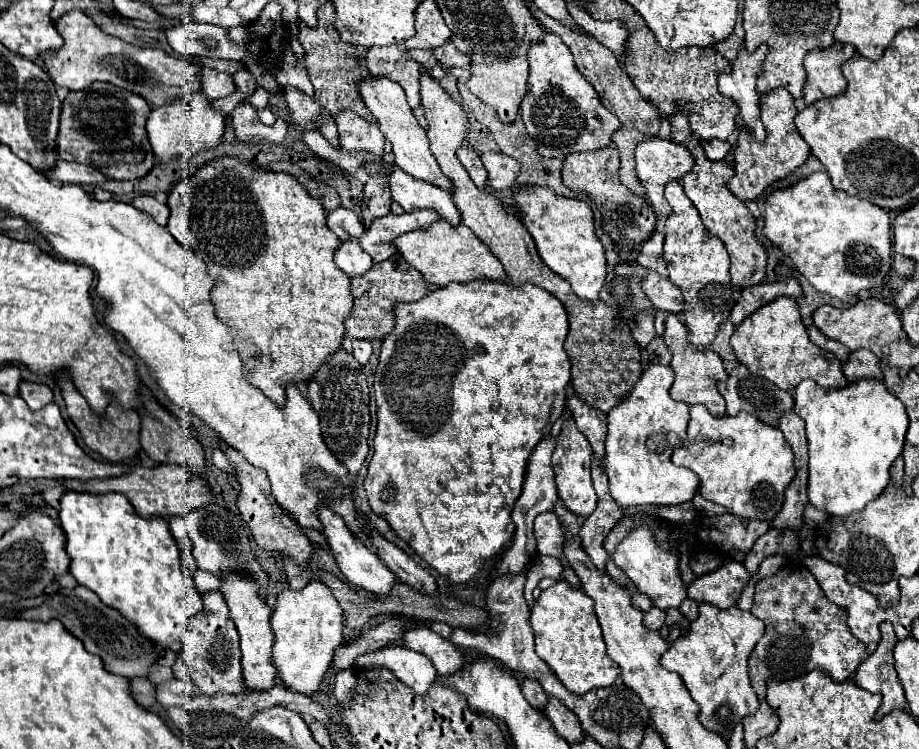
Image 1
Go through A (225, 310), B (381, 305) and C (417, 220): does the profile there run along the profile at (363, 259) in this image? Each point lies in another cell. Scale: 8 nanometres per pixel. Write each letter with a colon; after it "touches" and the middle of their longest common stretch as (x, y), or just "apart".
A: touches (336, 263)
B: touches (364, 273)
C: touches (365, 251)

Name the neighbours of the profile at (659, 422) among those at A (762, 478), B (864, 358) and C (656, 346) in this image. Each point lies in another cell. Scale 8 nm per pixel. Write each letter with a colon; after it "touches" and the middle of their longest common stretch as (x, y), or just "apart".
A: touches (679, 446)
B: apart
C: touches (659, 363)

